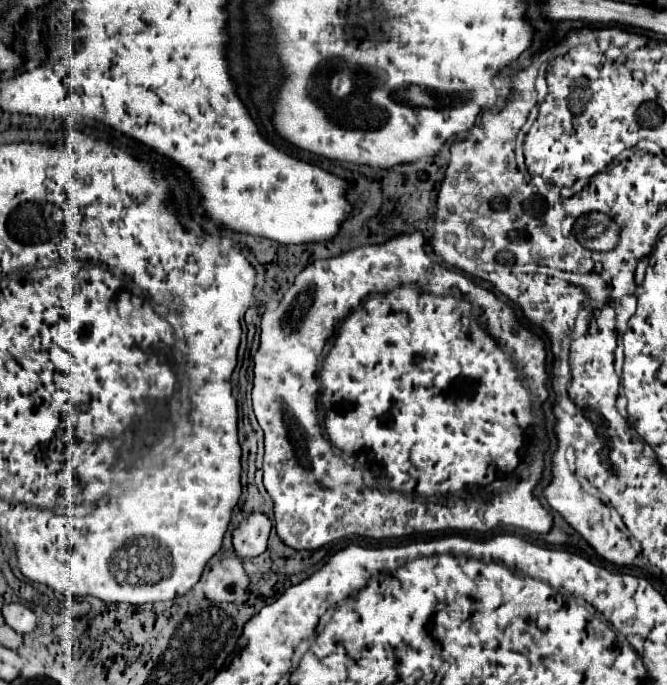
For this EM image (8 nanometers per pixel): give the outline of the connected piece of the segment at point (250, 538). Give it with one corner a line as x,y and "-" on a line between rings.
251,513
245,523
233,531
233,547
239,557
257,557
267,549
271,521
263,513

